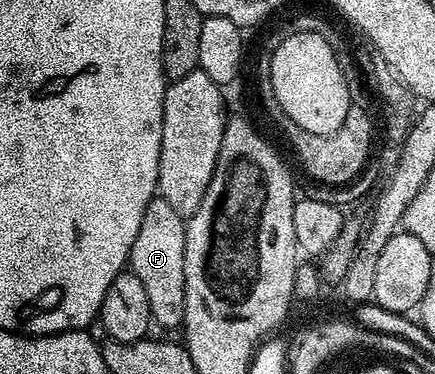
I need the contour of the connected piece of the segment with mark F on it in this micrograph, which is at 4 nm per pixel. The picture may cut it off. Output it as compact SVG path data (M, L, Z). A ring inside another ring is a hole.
M154 197L146 204L146 213L142 216L142 224L138 228L138 236L134 239L134 248L130 248L128 266L138 280L142 280L142 288L146 292L146 300L150 300L150 312L153 323L164 330L183 327L184 309L186 308L186 268L184 253L186 252L186 219L178 216L170 204L162 197Z

